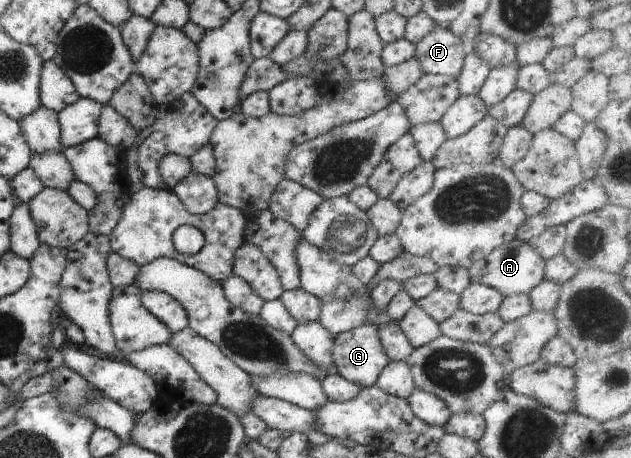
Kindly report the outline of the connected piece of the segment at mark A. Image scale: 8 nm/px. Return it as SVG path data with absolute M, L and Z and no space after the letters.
M513 239L494 248L478 261L472 262L466 271L470 283L485 285L497 290L503 297L526 295L544 280L543 273L546 261L543 260L528 243Z

